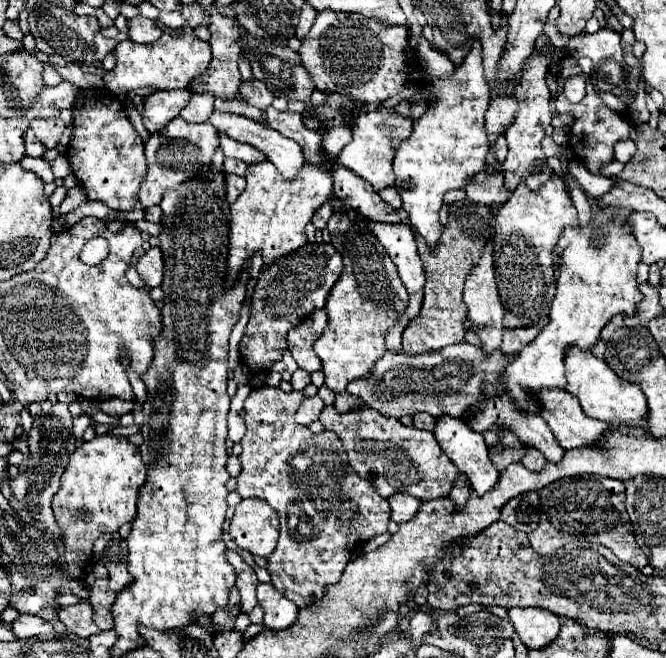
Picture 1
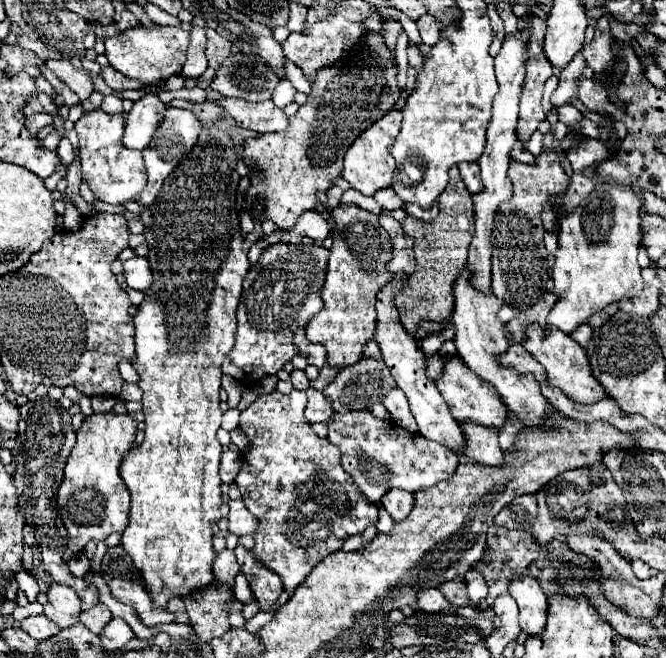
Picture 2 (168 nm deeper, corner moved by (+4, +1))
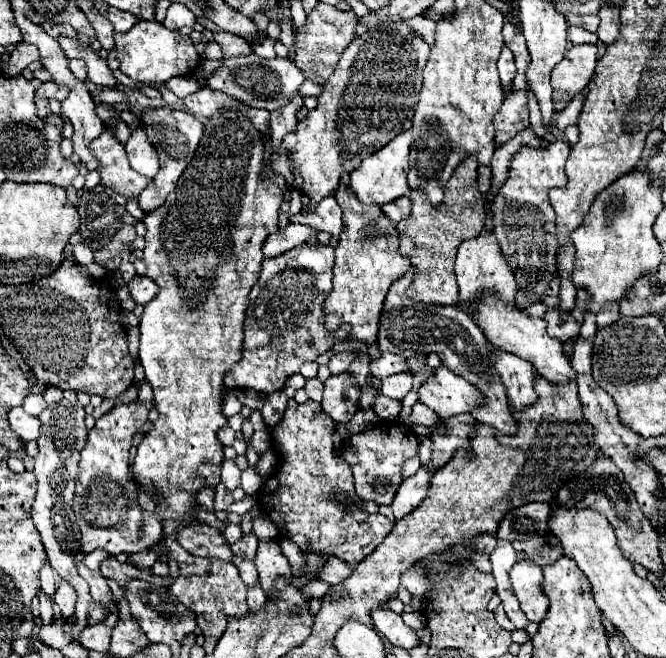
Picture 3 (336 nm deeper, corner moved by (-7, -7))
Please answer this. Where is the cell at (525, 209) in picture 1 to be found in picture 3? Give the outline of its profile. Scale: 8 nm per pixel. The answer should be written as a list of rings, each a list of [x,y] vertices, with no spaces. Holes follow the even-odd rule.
[[[558,139],[540,149],[532,149],[528,145],[520,147],[510,161],[506,183],[490,205],[490,211],[494,215],[492,231],[498,237],[504,259],[512,267],[518,285],[536,295],[546,295],[548,283],[556,277],[558,241],[554,227],[554,209],[548,201],[548,191],[552,187],[566,185],[564,165],[568,153],[570,145],[564,139]]]

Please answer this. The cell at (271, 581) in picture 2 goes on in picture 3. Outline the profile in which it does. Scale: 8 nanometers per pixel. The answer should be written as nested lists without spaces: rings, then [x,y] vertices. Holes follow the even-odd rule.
[[[260,541],[254,563],[256,563],[258,575],[260,575],[260,585],[266,595],[272,593],[272,583],[276,577],[284,577],[286,581],[292,579],[290,563],[282,555],[278,541]]]

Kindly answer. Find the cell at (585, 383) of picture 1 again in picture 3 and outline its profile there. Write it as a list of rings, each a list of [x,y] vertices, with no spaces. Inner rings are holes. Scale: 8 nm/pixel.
[[[484,297],[484,301],[480,301],[480,305],[476,305],[476,317],[472,317],[472,321],[480,327],[480,331],[486,333],[488,343],[496,345],[502,351],[518,355],[524,361],[530,361],[544,379],[548,379],[552,383],[564,383],[564,381],[576,379],[570,359],[562,353],[562,343],[548,335],[544,319],[526,315],[520,307],[504,305],[504,301],[500,301],[500,297]]]

